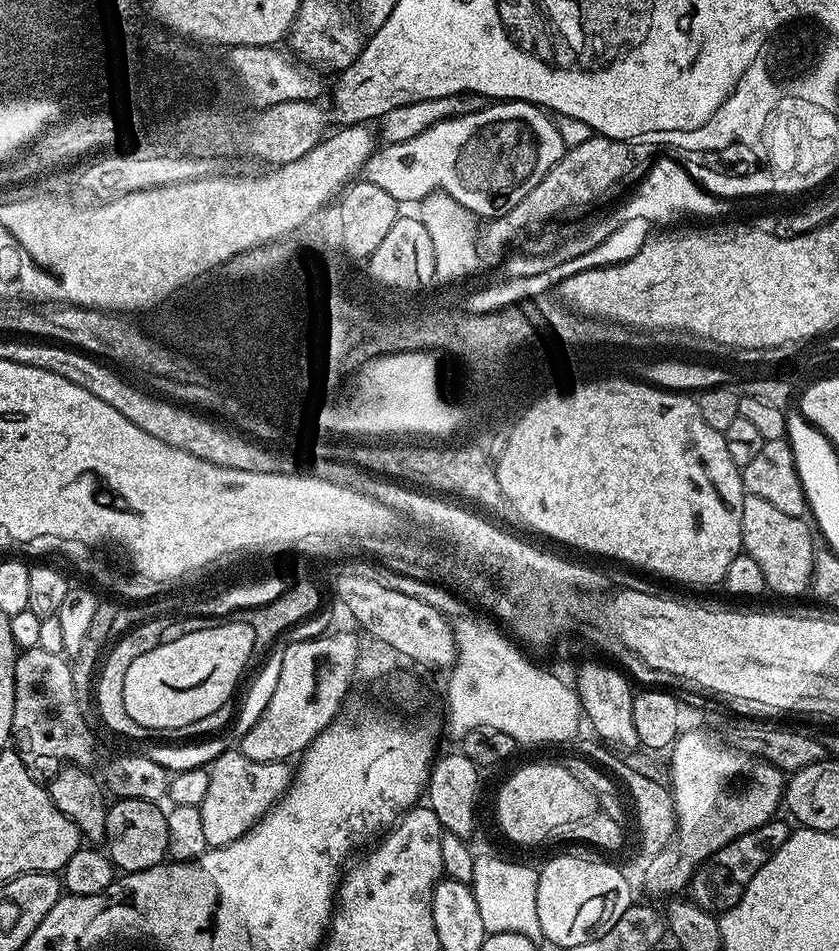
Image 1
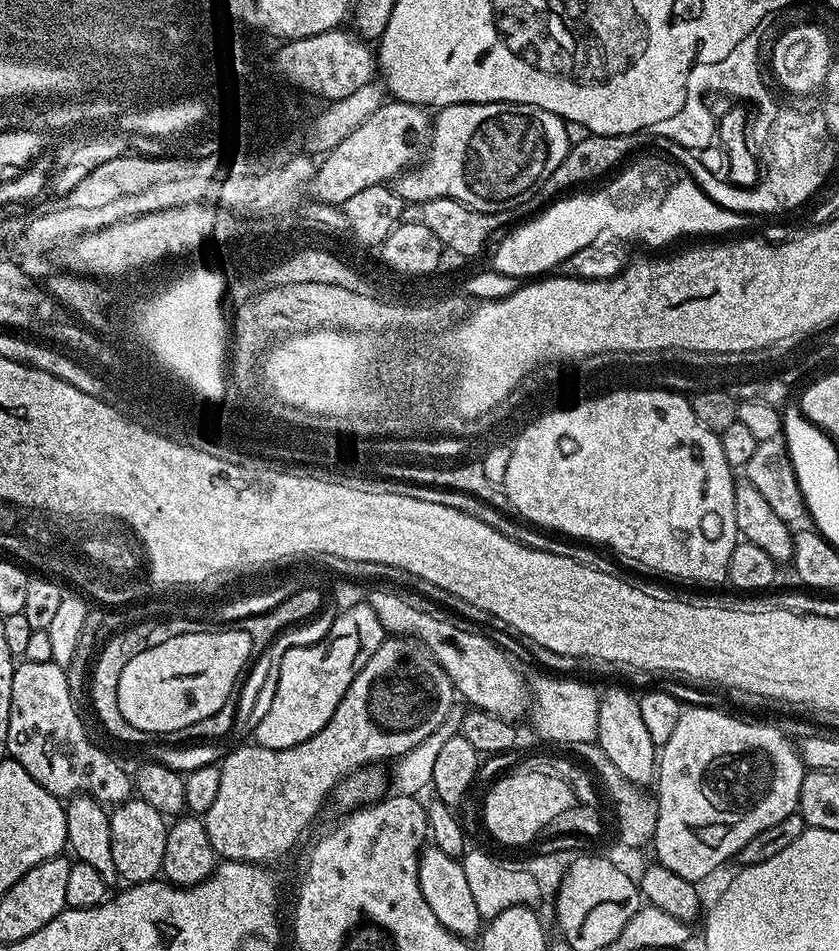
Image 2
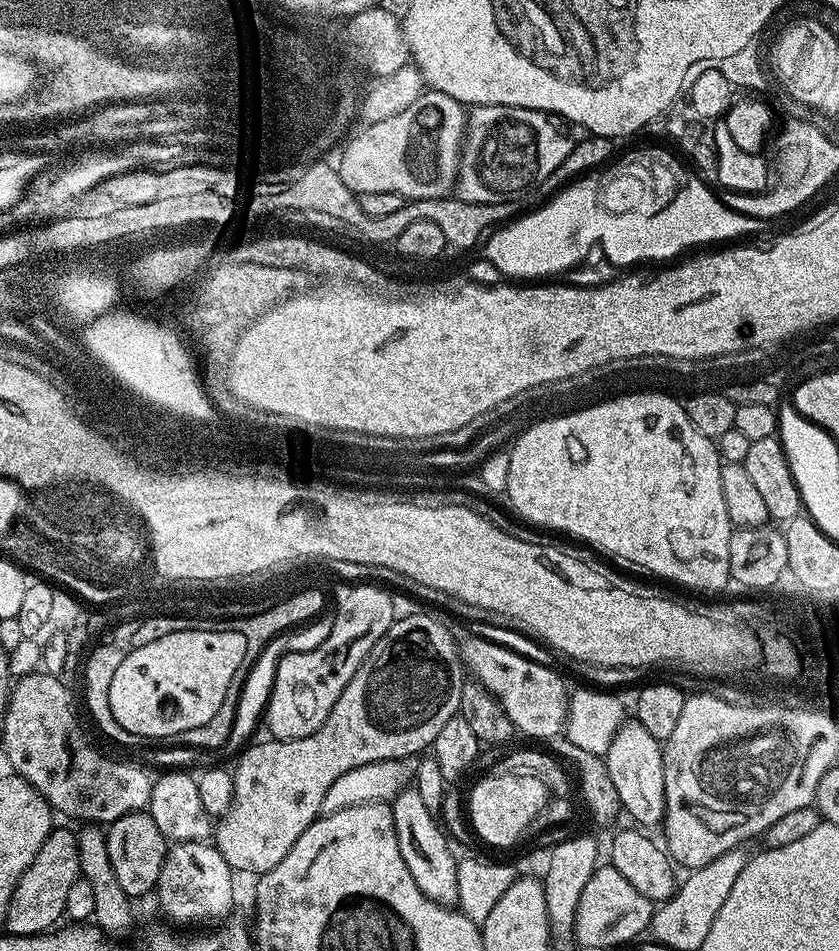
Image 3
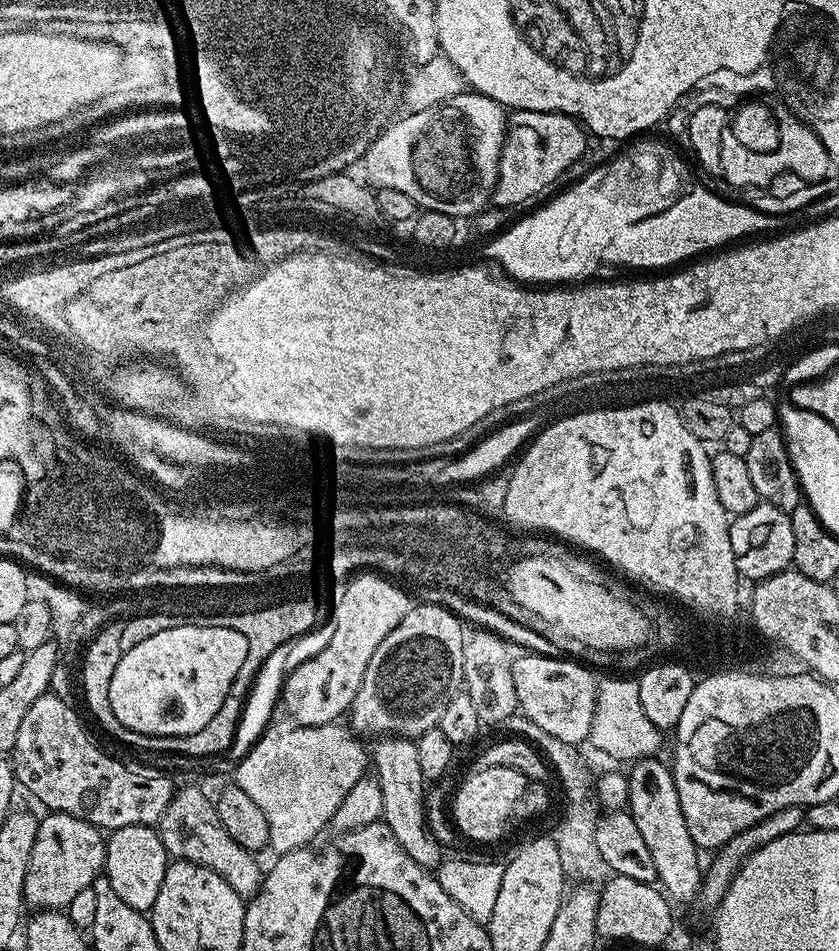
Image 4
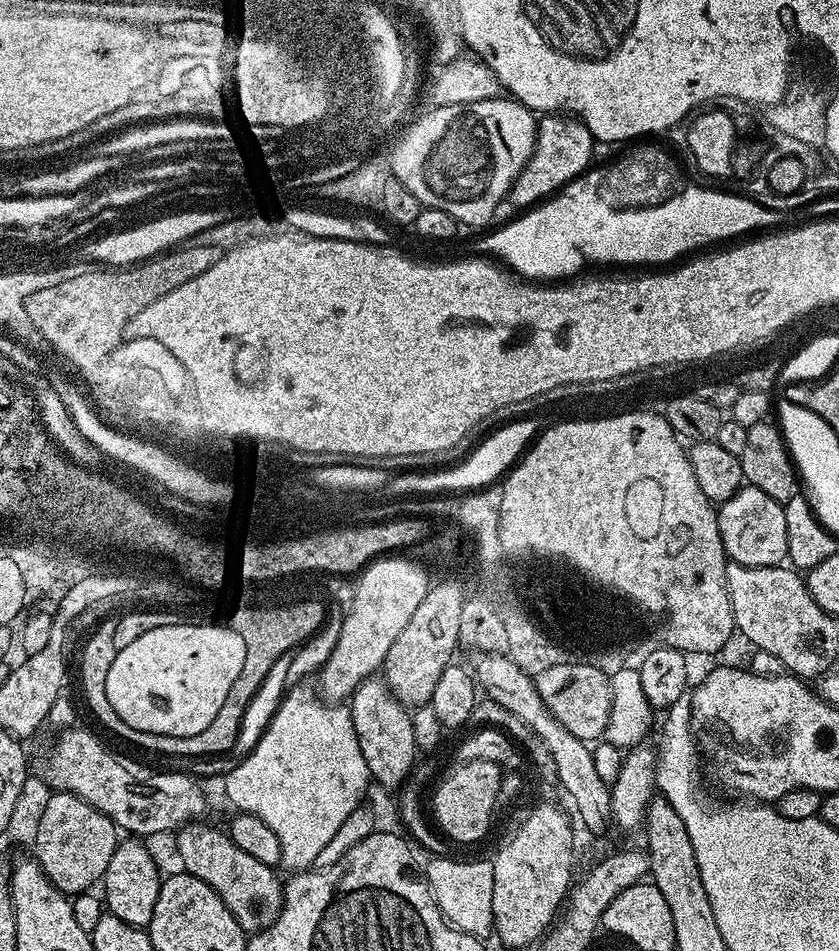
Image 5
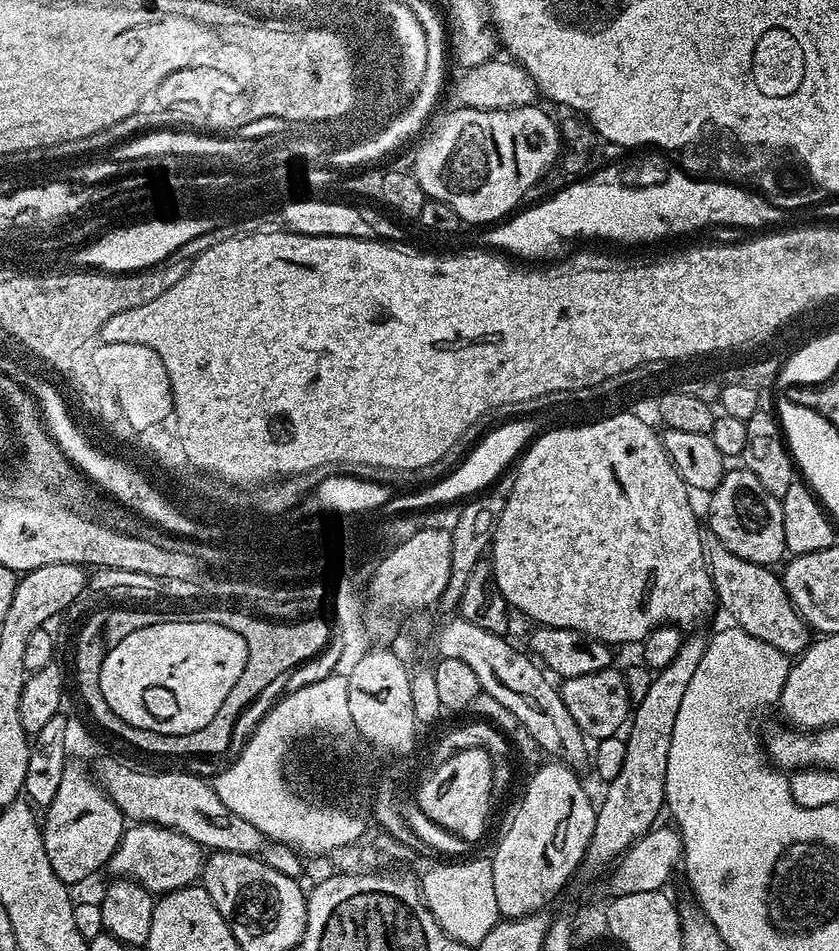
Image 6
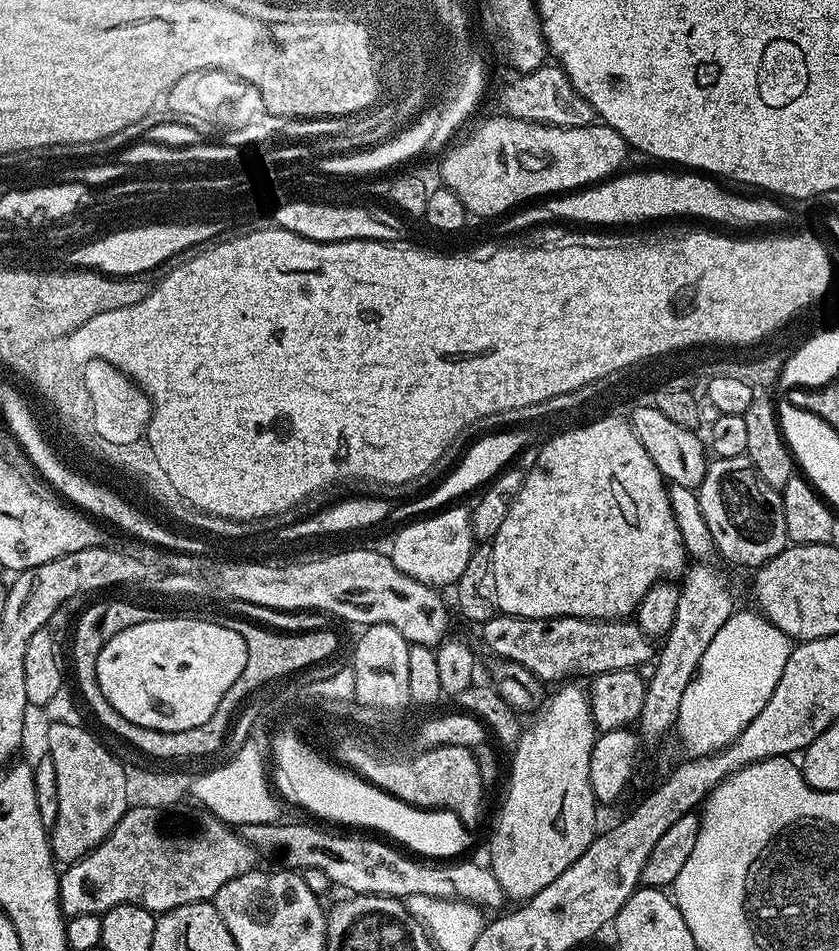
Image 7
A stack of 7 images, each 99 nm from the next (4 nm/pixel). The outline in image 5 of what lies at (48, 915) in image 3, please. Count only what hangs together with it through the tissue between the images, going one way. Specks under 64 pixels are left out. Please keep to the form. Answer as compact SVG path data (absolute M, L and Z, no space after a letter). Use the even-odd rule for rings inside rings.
M52 792L38 825L34 858L59 892L75 898L82 892L95 889L95 884L97 887L103 881L117 843L118 829L106 814L94 810L90 802L82 802L82 798L74 794Z

